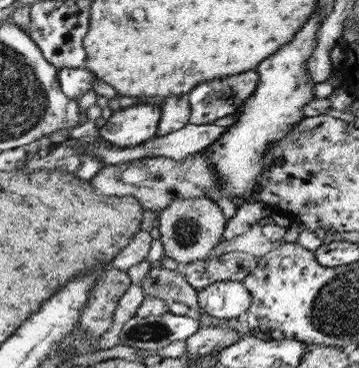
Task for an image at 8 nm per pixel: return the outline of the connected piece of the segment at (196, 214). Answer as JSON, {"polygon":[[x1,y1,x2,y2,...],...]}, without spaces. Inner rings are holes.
{"polygon":[[208,197,174,200,167,208,160,211,157,227,159,240,163,244,164,254,180,264,190,264,194,260,207,258,223,242,222,234,227,220,218,204]]}

